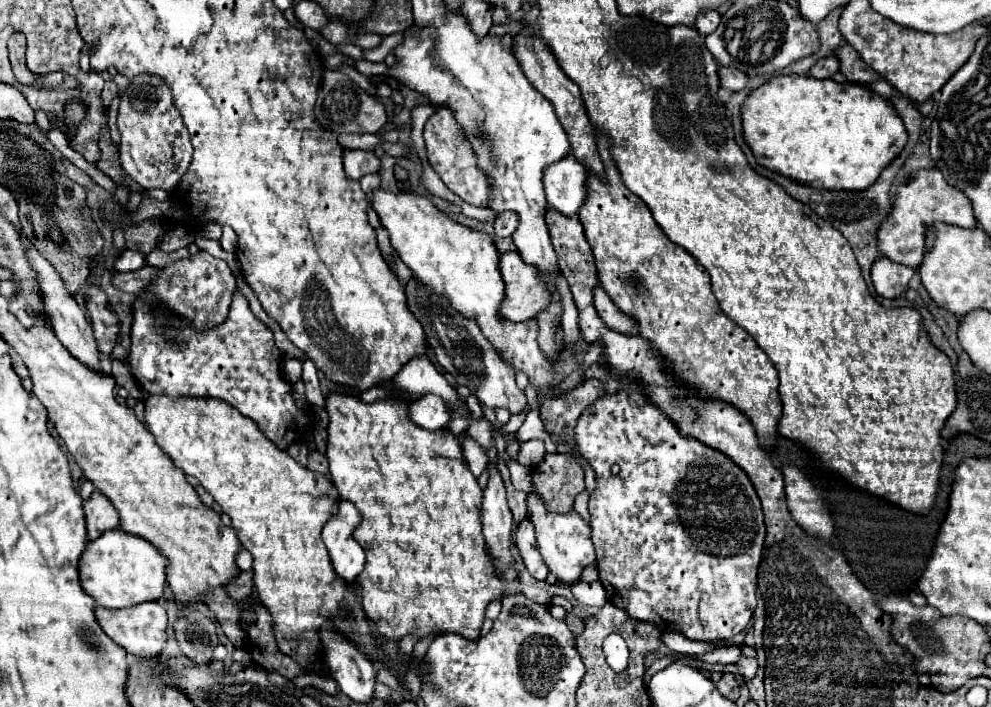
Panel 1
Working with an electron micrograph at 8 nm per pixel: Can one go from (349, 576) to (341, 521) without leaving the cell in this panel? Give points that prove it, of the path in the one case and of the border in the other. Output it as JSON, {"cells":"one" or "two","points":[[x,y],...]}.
{"cells":"one","points":[[351,570],[357,559],[342,543]]}

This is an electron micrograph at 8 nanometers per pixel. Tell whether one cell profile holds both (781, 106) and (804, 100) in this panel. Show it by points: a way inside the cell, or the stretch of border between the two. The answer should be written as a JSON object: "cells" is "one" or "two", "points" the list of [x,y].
{"cells":"one","points":[[793,102]]}

